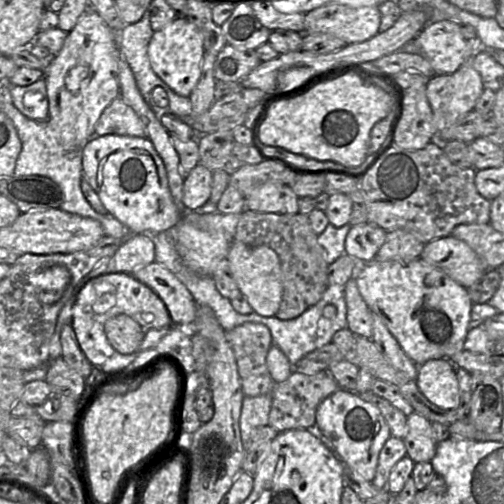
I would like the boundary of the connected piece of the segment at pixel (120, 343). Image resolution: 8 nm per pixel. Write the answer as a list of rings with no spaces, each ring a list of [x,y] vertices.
[[[117,315],[107,320],[104,330],[110,345],[122,354],[139,352],[146,331],[126,315]]]

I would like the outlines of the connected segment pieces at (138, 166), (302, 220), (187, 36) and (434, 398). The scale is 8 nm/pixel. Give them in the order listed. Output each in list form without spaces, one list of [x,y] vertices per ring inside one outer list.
[[[104,135],[92,137],[81,149],[84,179],[99,196],[108,214],[133,234],[164,233],[180,221],[183,211],[175,203],[164,163],[147,137]]]
[[[244,209],[237,224],[235,240],[248,246],[267,246],[275,251],[281,263],[282,300],[276,317],[291,320],[315,305],[329,287],[328,262],[325,250],[318,243],[308,216],[296,214],[262,213]]]
[[[177,17],[161,30],[155,31],[148,45],[148,57],[155,74],[173,91],[184,97],[189,97],[200,79],[204,52],[202,35],[184,17]]]
[[[449,359],[429,360],[418,366],[416,385],[432,404],[443,409],[456,409],[459,405],[456,369]]]

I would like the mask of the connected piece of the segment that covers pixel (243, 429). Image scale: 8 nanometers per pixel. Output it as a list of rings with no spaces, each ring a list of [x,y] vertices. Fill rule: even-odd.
[[[271,393],[256,397],[245,396],[240,417],[240,432],[243,445],[249,443],[254,430],[269,425],[272,402]]]

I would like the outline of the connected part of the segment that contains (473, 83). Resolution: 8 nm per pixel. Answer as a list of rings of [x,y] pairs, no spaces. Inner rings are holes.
[[[471,58],[451,74],[435,75],[425,85],[426,95],[432,109],[436,140],[438,134],[455,124],[461,117],[474,110],[475,104],[485,88],[480,74],[473,68]]]

